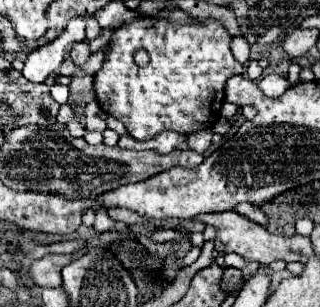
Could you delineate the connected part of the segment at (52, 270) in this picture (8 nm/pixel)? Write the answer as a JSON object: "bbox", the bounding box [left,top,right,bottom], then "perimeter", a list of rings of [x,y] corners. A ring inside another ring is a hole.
{"bbox":[32,254,74,288],"perimeter":[[[48,254],[42,260],[36,260],[32,264],[32,280],[42,286],[42,288],[58,288],[62,286],[62,268],[66,264],[70,264],[74,260],[74,256],[56,256],[56,254]]]}

